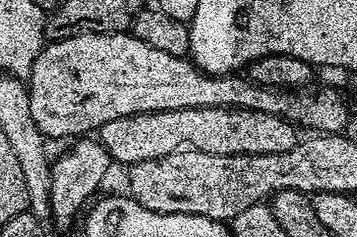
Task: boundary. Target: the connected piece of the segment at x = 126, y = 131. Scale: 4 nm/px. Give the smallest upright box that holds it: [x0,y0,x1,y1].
[99,108,299,166]

